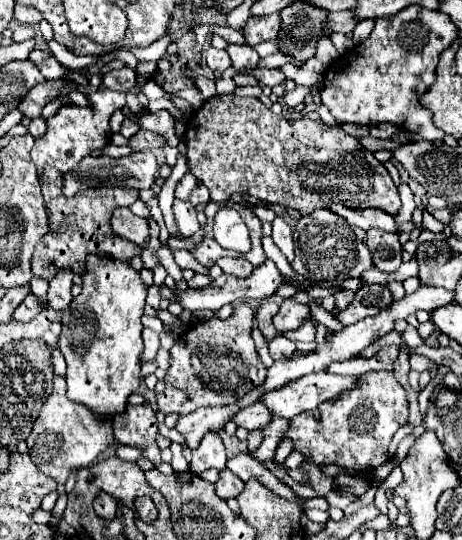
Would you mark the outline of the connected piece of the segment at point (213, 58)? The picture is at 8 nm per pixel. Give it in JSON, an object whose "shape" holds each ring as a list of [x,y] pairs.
{"shape":[[[215,47],[207,49],[207,67],[211,71],[225,71],[231,67],[231,59],[227,55],[227,51],[219,51]]]}

